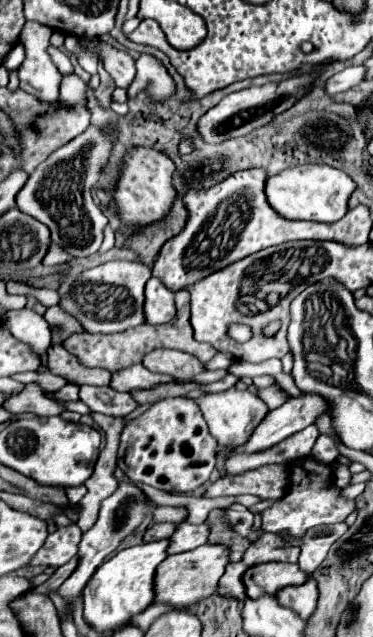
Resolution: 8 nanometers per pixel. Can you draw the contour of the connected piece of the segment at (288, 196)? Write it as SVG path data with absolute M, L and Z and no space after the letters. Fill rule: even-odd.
M305 164L267 178L265 196L269 206L285 220L337 222L345 216L347 200L355 188L355 182L337 168L329 168L325 164Z

